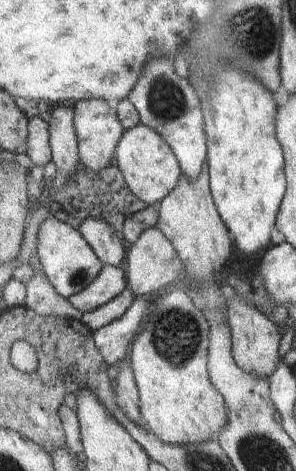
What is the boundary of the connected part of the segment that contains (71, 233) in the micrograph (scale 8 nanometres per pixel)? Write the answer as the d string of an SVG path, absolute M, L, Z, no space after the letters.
M49 216L40 227L37 254L48 280L65 299L85 291L101 275L104 267L81 232L54 216Z

